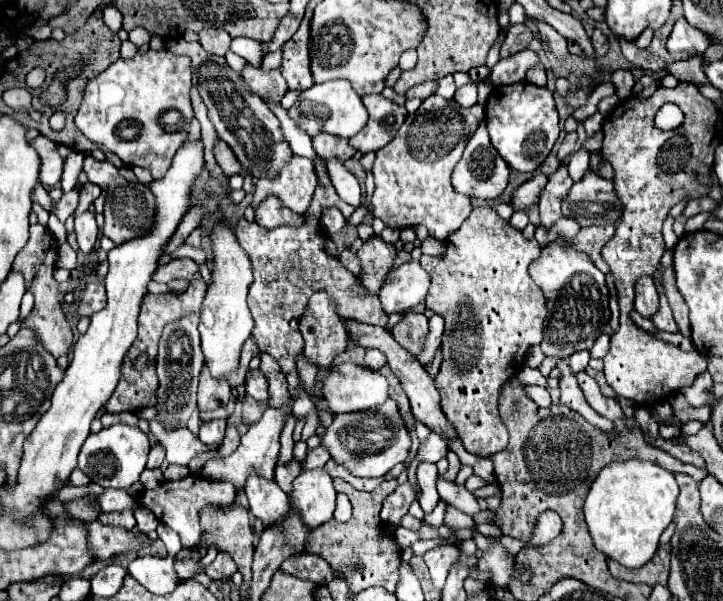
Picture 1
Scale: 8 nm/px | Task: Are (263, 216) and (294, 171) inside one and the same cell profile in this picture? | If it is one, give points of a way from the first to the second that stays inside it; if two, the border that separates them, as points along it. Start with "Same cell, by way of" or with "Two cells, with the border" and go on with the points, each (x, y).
Two cells, with the border (255, 209), (259, 207), (259, 204), (266, 197), (275, 195), (280, 198), (280, 201), (288, 209), (303, 216)

